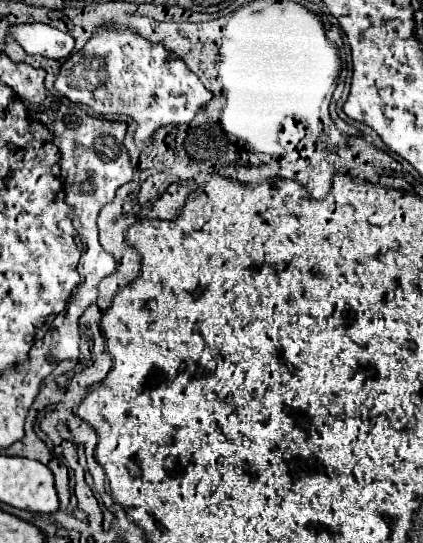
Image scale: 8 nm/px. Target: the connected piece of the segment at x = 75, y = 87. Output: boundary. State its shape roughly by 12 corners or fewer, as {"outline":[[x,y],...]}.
{"outline":[[97,24],[55,88],[151,142],[213,94],[133,26]]}

